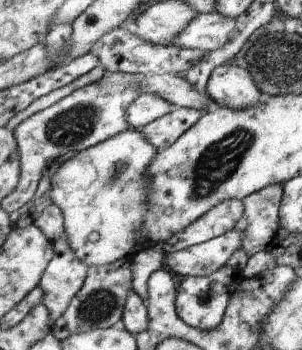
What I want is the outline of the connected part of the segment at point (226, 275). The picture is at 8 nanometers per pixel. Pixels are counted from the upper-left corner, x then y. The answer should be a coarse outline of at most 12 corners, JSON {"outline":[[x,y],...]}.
{"outline":[[236,251],[210,277],[188,276],[176,307],[188,325],[218,327],[242,280],[248,253]]}

